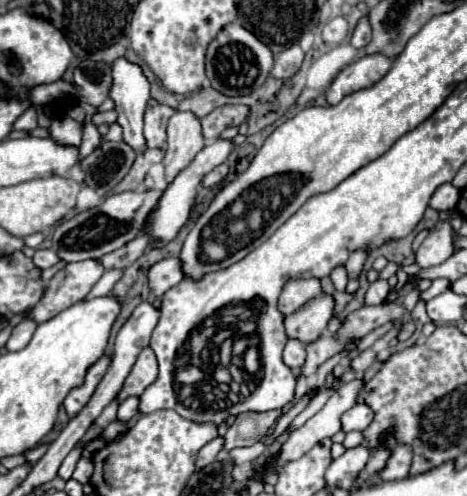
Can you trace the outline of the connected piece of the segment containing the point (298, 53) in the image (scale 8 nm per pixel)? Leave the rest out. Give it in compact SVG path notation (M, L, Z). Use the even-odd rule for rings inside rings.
M291 45L289 49L281 51L275 57L271 75L277 77L277 79L289 79L289 77L293 77L299 71L299 67L301 67L303 57L305 57L305 53L301 51L301 47L299 45Z

